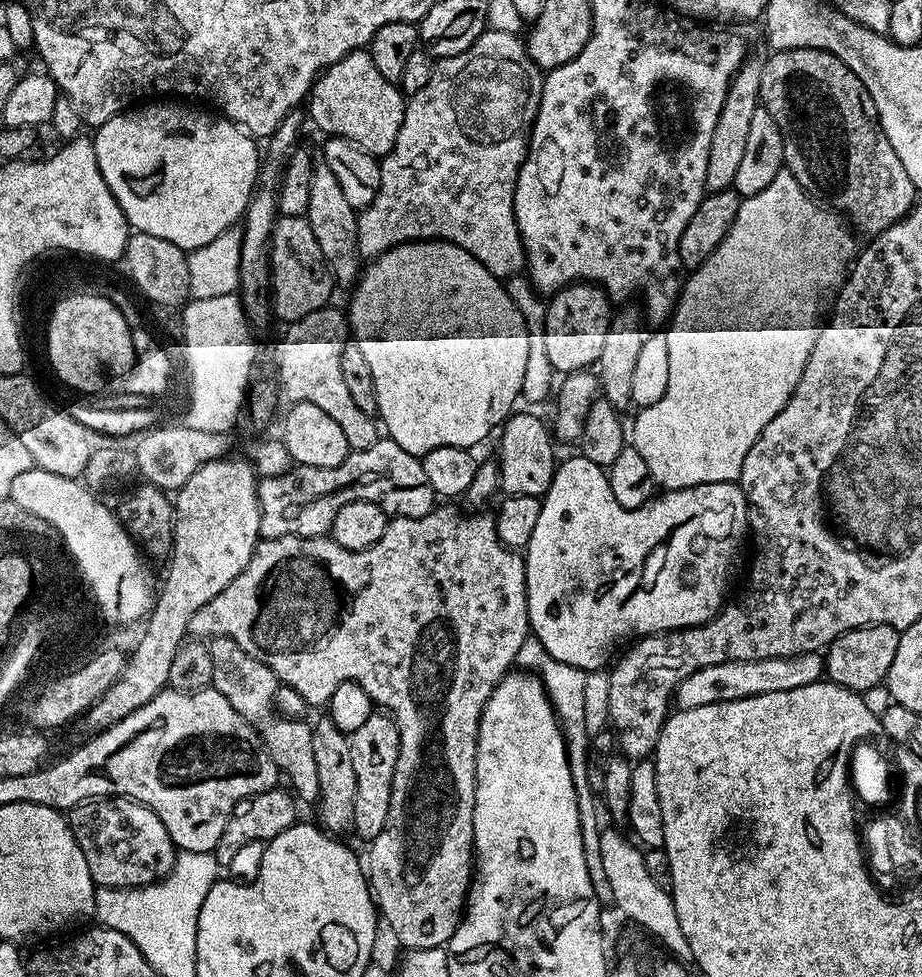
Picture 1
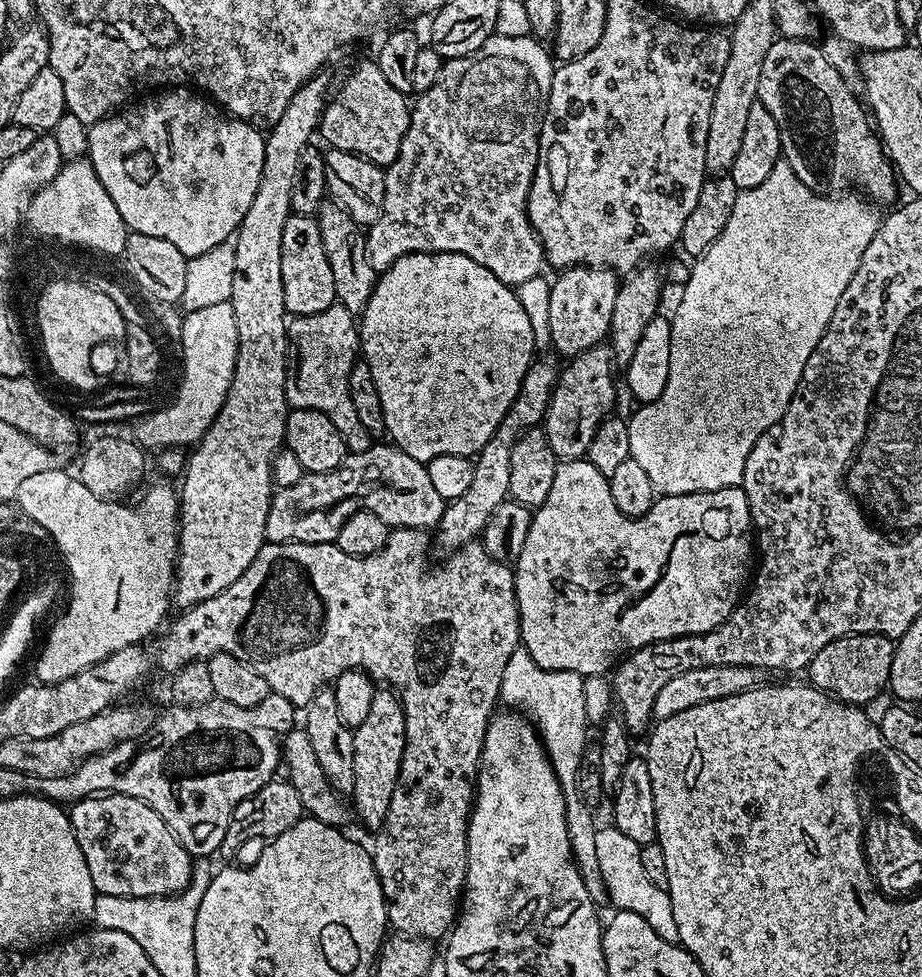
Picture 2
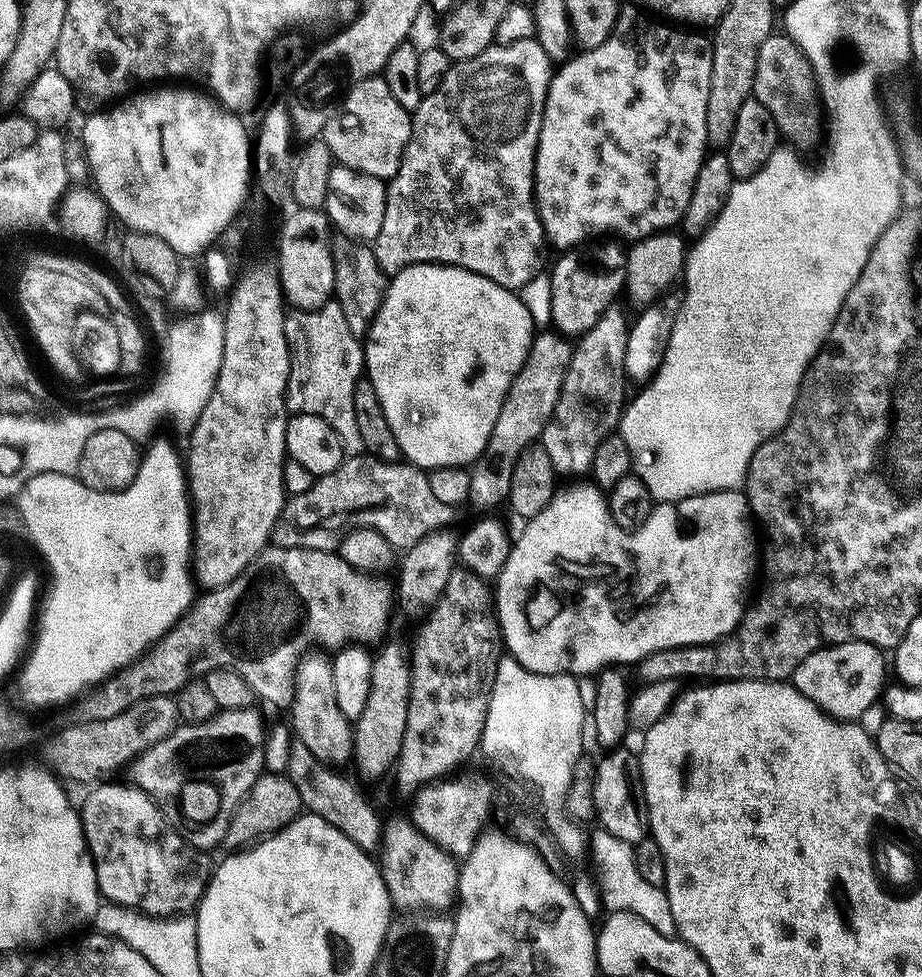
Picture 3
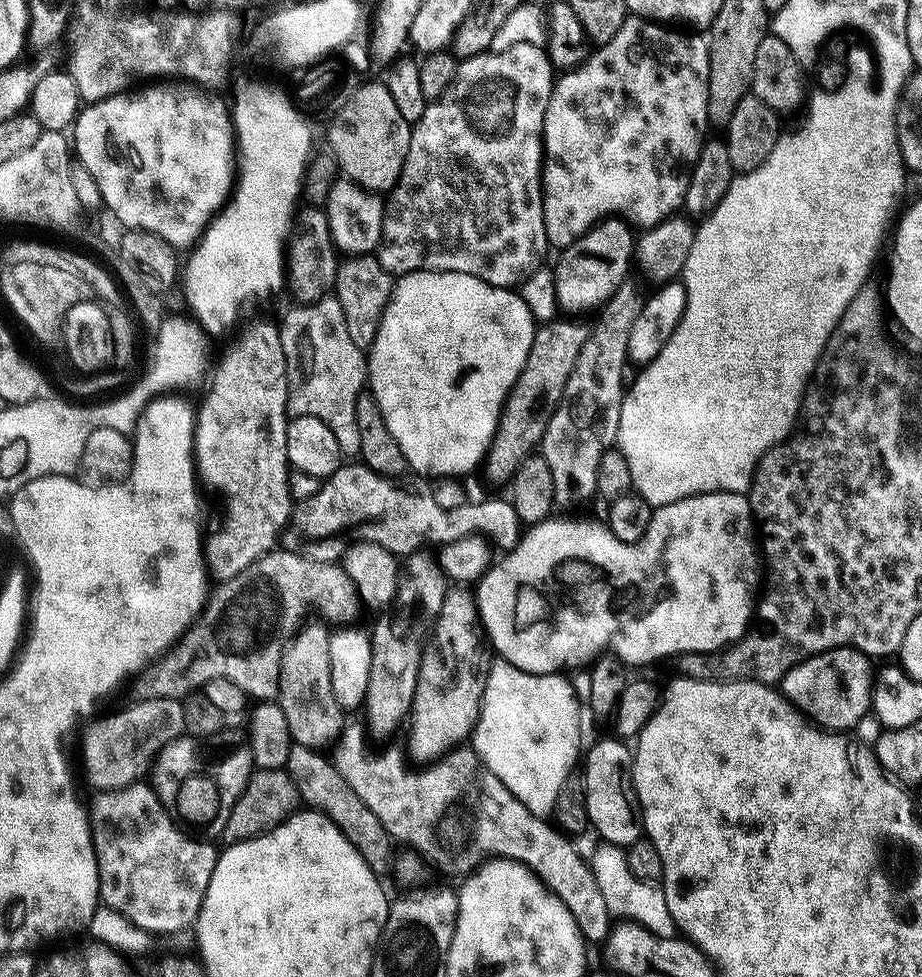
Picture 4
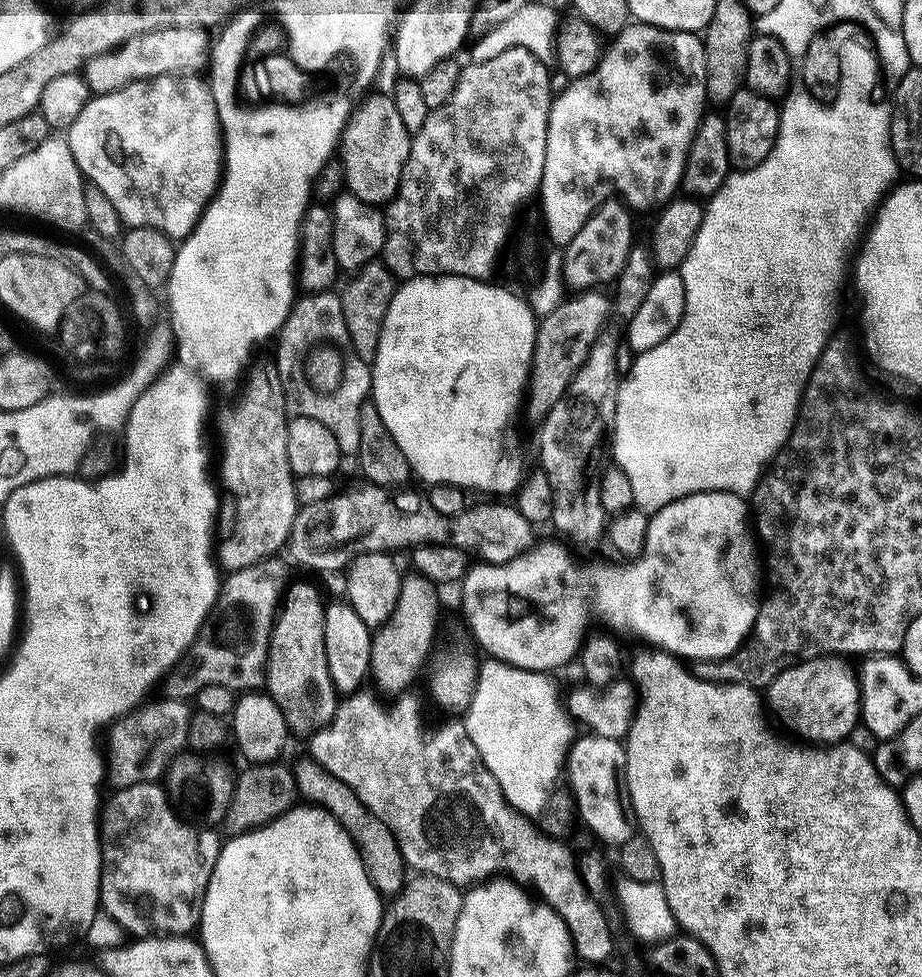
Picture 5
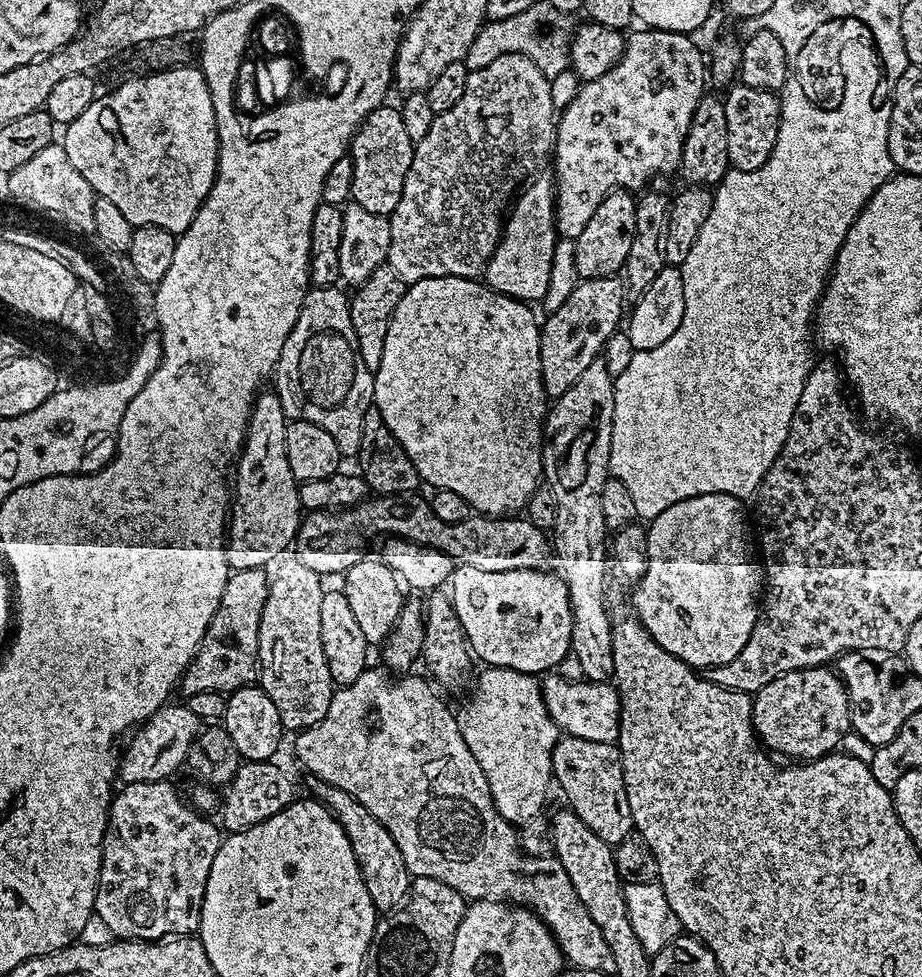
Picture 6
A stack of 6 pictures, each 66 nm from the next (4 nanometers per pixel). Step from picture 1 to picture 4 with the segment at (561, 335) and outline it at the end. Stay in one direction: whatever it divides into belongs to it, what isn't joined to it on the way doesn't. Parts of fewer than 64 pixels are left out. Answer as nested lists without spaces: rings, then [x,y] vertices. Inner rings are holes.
[[[606,218],[602,220],[599,224],[595,224],[593,228],[588,229],[588,232],[584,236],[578,237],[572,244],[569,244],[567,248],[563,249],[559,253],[560,261],[557,264],[554,264],[555,279],[556,279],[556,302],[559,308],[559,311],[564,314],[570,314],[566,312],[588,312],[593,308],[593,310],[599,309],[607,300],[611,298],[614,294],[614,290],[618,290],[618,286],[622,283],[625,283],[629,279],[628,276],[628,264],[633,263],[634,260],[634,232],[631,227],[625,221],[619,218]]]

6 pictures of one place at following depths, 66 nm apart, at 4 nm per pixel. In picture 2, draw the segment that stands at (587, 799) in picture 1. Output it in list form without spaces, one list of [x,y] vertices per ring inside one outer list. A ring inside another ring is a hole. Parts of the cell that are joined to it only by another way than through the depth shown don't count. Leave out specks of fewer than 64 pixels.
[[[523,645],[517,647],[503,671],[500,687],[501,701],[512,708],[530,710],[540,737],[548,752],[552,768],[563,790],[565,804],[576,808],[574,784],[578,781],[580,758],[587,744],[590,725],[586,718],[586,701],[583,698],[584,679],[574,671],[546,671],[538,666]]]

